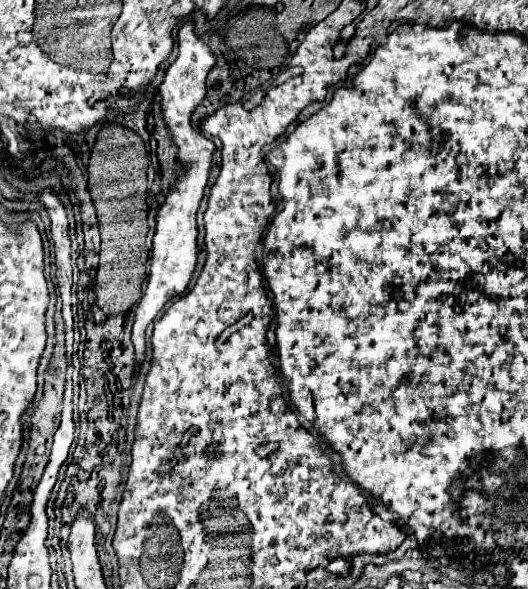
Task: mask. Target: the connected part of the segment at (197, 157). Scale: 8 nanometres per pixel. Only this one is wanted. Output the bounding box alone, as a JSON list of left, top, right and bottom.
[133,23,215,373]

